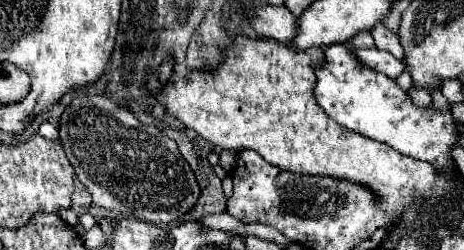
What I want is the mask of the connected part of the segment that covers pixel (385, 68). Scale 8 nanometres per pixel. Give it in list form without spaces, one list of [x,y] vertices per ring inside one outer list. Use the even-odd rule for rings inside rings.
[[[378,47],[358,49],[358,51],[354,51],[354,53],[356,53],[356,57],[358,57],[364,65],[368,65],[368,67],[372,67],[372,69],[388,75],[388,77],[394,77],[394,79],[406,69],[404,61],[396,59],[392,53],[388,53],[388,51],[384,51],[384,49],[378,49]]]

